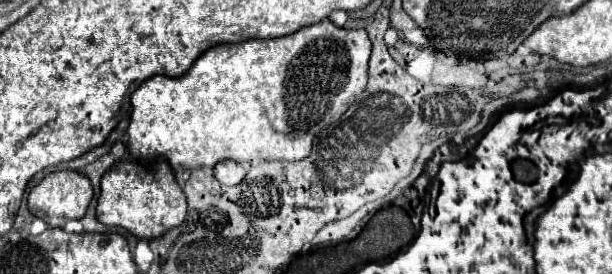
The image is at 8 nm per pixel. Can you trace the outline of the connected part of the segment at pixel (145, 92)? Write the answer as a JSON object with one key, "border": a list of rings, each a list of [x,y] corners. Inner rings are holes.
{"border":[[[330,20],[306,26],[286,38],[212,46],[184,76],[154,76],[136,88],[130,98],[132,114],[126,130],[128,148],[132,156],[142,162],[164,156],[174,170],[178,166],[212,168],[218,160],[302,160],[310,156],[314,138],[336,122],[354,102],[354,98],[364,92],[370,52],[372,44],[366,30],[338,28]]]}

